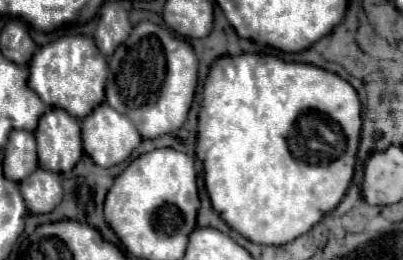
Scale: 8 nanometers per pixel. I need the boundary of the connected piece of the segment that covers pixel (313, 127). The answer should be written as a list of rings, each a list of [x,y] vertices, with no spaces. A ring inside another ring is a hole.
[[[238,54],[238,56],[220,56],[204,82],[204,92],[202,92],[204,100],[202,100],[202,128],[198,124],[198,144],[202,140],[202,156],[200,156],[200,148],[196,150],[196,156],[204,162],[204,180],[206,180],[206,190],[210,194],[210,202],[214,206],[214,210],[222,216],[222,220],[234,228],[236,232],[240,232],[244,238],[256,242],[256,244],[286,244],[292,242],[294,238],[306,234],[314,224],[320,222],[320,218],[334,210],[340,200],[344,198],[352,174],[354,174],[354,162],[356,162],[356,150],[358,150],[358,140],[360,140],[360,126],[362,126],[362,118],[360,118],[360,100],[356,90],[338,74],[326,72],[318,66],[312,64],[300,64],[300,62],[284,62],[276,56],[270,54]],[[280,108],[292,110],[284,114],[284,122],[280,122]],[[326,108],[346,108],[346,132],[336,126],[336,120],[332,118],[332,112],[328,112]]]

